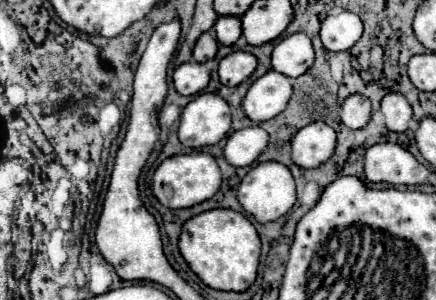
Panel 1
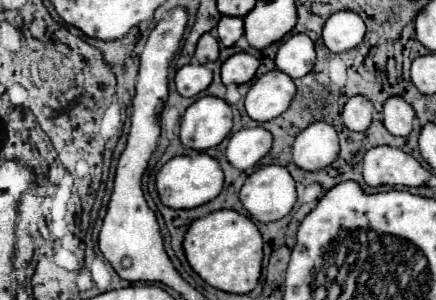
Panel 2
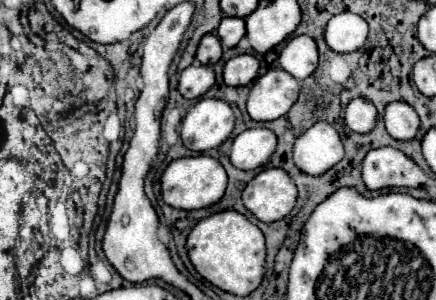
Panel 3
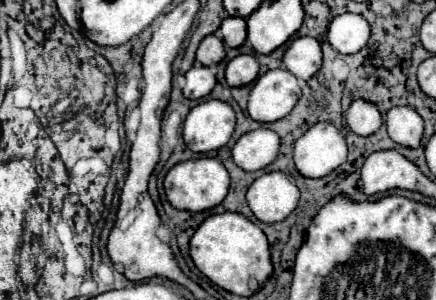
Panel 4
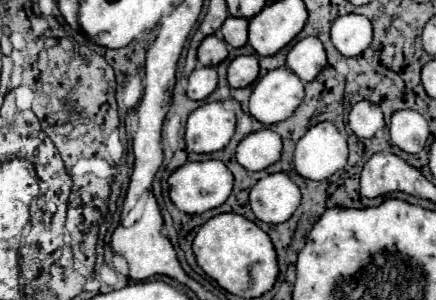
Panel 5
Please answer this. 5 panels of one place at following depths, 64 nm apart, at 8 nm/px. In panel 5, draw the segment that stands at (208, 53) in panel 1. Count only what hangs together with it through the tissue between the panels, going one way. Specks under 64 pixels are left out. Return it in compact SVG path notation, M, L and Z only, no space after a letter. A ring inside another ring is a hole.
M216 34L204 38L202 44L200 44L200 48L198 48L198 62L200 62L202 66L216 66L216 64L220 64L226 56L228 56L226 44L224 44L224 40L220 40Z

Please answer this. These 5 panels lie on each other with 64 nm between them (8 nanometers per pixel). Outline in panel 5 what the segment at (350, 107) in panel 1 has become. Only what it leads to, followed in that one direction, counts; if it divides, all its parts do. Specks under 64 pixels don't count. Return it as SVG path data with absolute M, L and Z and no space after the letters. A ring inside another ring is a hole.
M362 100L352 106L348 114L348 124L356 136L372 138L380 128L384 128L384 118L376 104Z

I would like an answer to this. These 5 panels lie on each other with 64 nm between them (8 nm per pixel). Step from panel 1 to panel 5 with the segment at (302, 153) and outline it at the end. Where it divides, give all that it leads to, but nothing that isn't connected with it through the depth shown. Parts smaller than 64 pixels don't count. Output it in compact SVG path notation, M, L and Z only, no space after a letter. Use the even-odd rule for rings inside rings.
M332 122L312 126L296 144L294 166L302 178L326 180L346 164L348 144Z

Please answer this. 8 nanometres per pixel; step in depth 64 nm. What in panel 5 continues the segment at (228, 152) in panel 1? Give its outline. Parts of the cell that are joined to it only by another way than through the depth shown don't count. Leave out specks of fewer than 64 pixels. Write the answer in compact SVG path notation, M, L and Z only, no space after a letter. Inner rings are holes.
M270 128L248 134L236 148L236 160L246 170L264 170L280 158L282 140Z

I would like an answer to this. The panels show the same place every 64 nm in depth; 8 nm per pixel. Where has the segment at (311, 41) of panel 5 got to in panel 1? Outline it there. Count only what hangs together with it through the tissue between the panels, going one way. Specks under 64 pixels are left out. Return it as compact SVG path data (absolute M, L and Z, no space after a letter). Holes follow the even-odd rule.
M304 32L282 38L272 50L272 68L288 78L298 78L314 62L312 42Z

